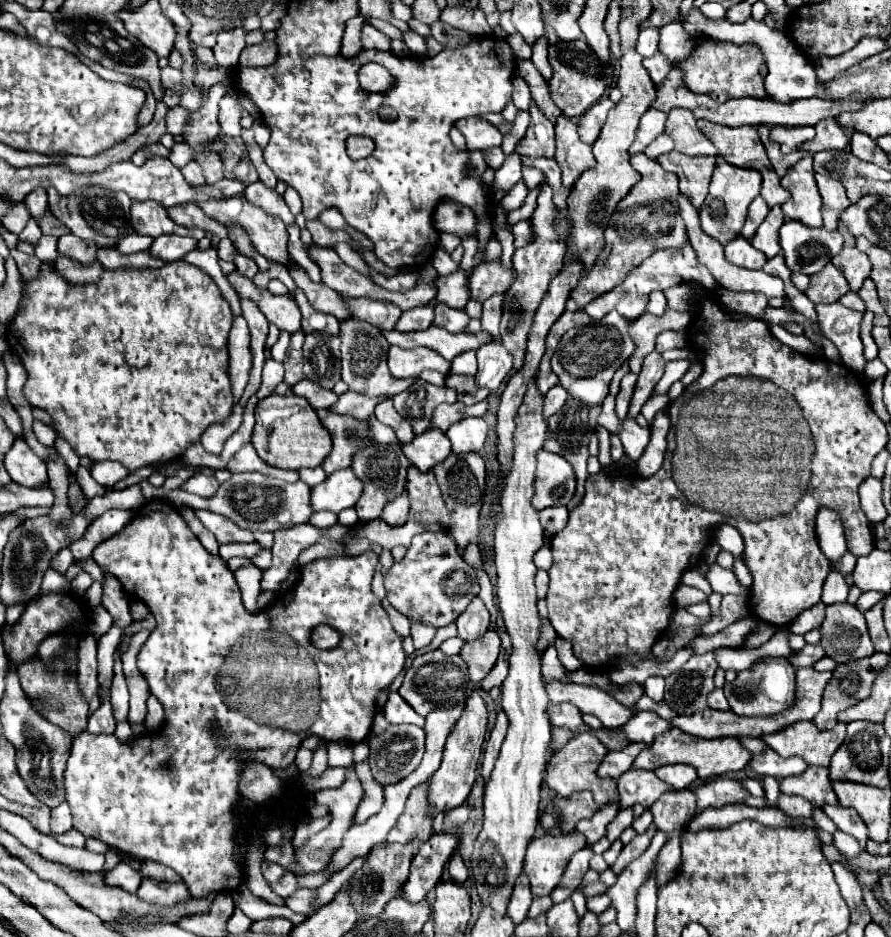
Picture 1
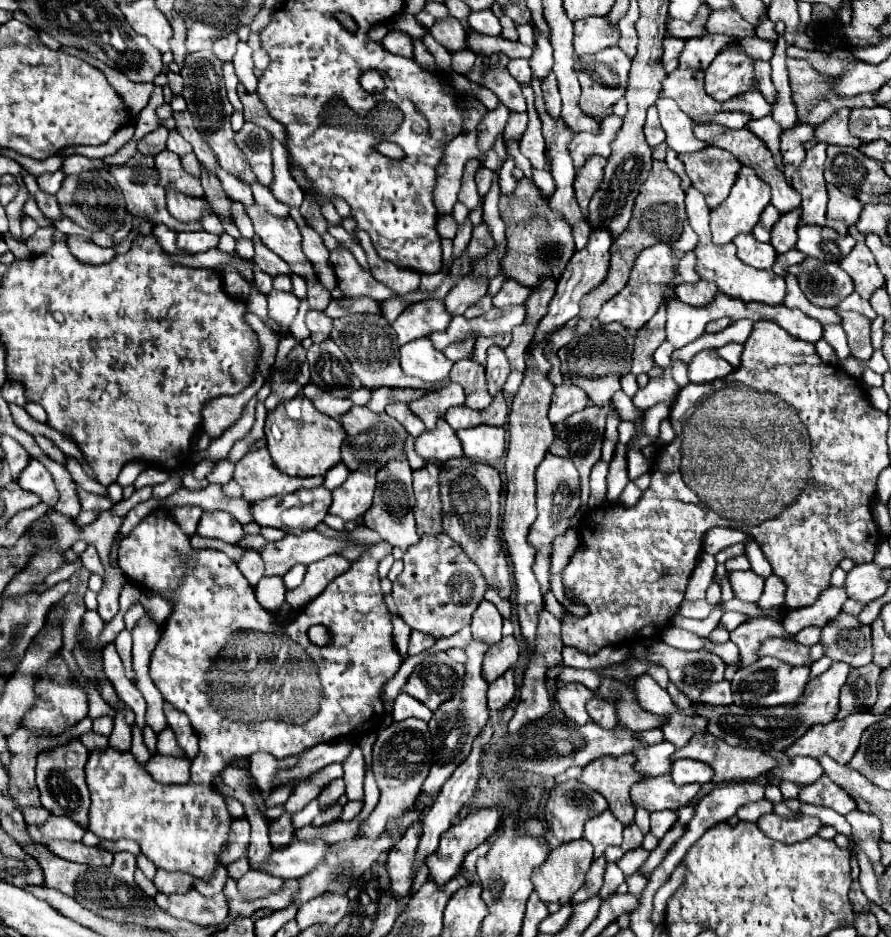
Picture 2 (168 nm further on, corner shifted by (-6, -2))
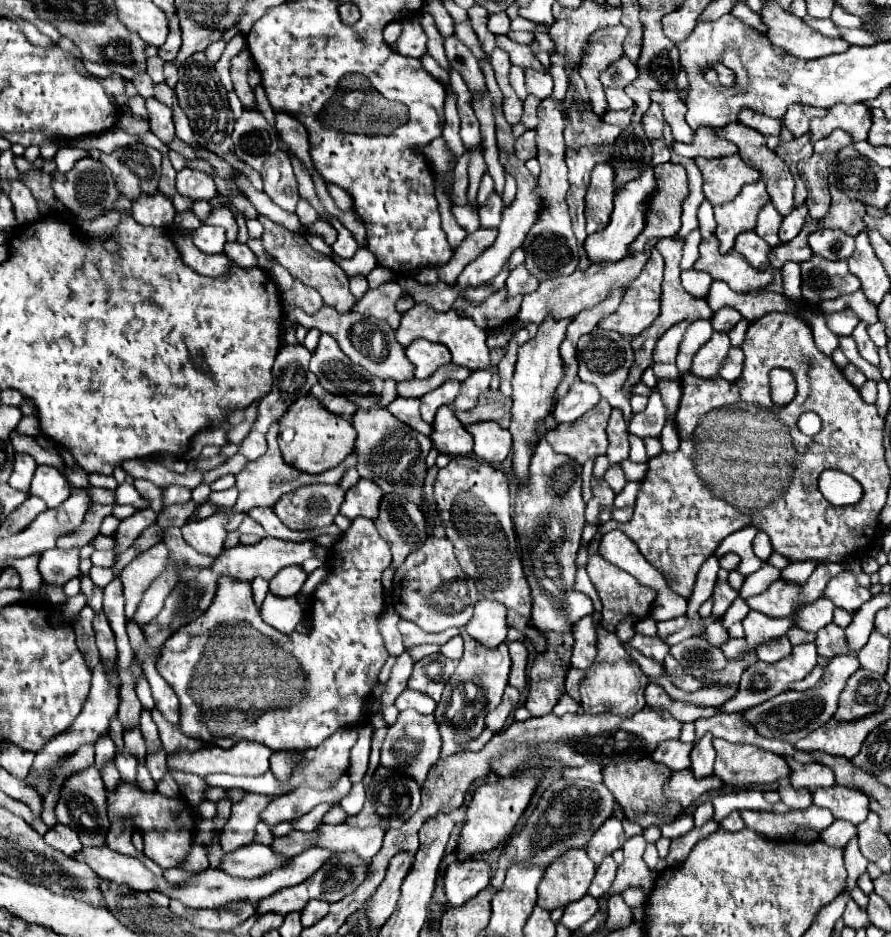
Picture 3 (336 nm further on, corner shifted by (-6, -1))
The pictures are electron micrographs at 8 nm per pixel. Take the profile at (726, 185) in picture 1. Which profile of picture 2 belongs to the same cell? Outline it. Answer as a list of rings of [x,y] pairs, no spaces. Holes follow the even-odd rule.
[[[742,166],[736,174],[736,182],[730,190],[730,196],[710,212],[710,230],[712,230],[712,240],[716,244],[728,244],[734,240],[734,236],[742,234],[742,232],[750,232],[754,228],[754,224],[760,218],[760,212],[764,210],[764,206],[770,202],[770,188],[768,184],[756,176],[756,172],[752,172],[752,168]]]

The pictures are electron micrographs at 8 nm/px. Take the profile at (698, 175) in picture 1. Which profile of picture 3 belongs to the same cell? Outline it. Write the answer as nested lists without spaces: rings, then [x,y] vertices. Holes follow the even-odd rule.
[[[740,155],[724,159],[696,159],[696,165],[704,175],[704,195],[712,205],[732,201],[744,185],[760,179],[760,173],[748,167]]]

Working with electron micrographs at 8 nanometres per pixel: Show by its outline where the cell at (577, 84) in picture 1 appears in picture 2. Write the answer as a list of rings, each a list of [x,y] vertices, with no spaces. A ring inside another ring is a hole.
[[[618,46],[604,48],[600,52],[596,52],[596,54],[578,56],[576,62],[574,62],[574,72],[576,72],[578,82],[582,86],[582,94],[580,94],[578,106],[592,118],[604,116],[608,112],[608,108],[612,108],[612,104],[618,98],[624,96],[628,70],[630,70],[630,58]]]

